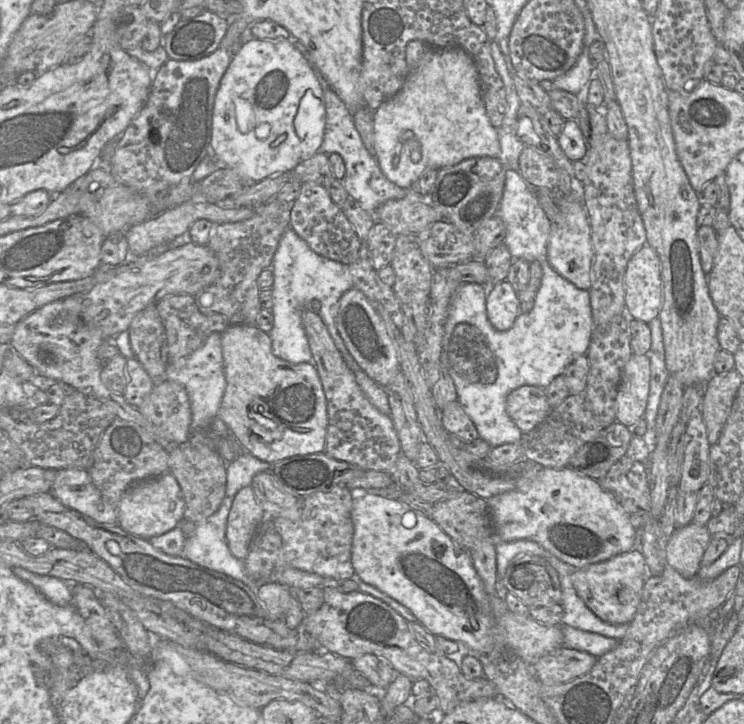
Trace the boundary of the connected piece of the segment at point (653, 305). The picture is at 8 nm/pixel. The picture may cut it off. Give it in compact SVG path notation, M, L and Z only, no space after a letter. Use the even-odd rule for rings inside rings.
M647 243L635 251L629 259L623 286L625 310L632 319L648 324L652 319L658 318L661 306L660 262L654 249Z

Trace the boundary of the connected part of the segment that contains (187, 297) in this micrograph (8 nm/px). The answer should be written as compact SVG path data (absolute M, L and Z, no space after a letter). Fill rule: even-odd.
M191 294L170 295L157 304L161 321L165 328L169 361L190 356L198 349L212 332L223 333L230 323L220 313L203 314Z

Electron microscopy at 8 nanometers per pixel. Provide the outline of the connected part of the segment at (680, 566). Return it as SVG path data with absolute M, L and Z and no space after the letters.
M690 522L675 529L665 548L667 564L685 578L696 576L711 539L706 525Z

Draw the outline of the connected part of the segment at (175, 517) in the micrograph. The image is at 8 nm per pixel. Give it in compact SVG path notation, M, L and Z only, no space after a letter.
M164 473L132 484L123 494L117 508L117 524L127 533L148 540L175 528L184 518L185 500L175 477Z

